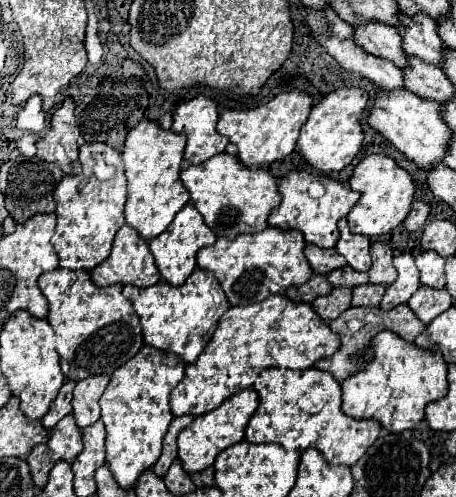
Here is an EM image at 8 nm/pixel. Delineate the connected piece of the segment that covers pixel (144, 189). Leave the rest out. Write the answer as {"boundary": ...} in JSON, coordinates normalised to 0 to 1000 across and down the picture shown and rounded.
{"boundary":[[[309,241],[296,254],[270,294],[270,338],[279,358],[279,406],[274,406],[274,447],[314,475],[331,483],[362,467],[384,431],[414,406],[414,394],[393,362],[401,326],[406,274],[375,262],[353,262],[331,241]]]}

